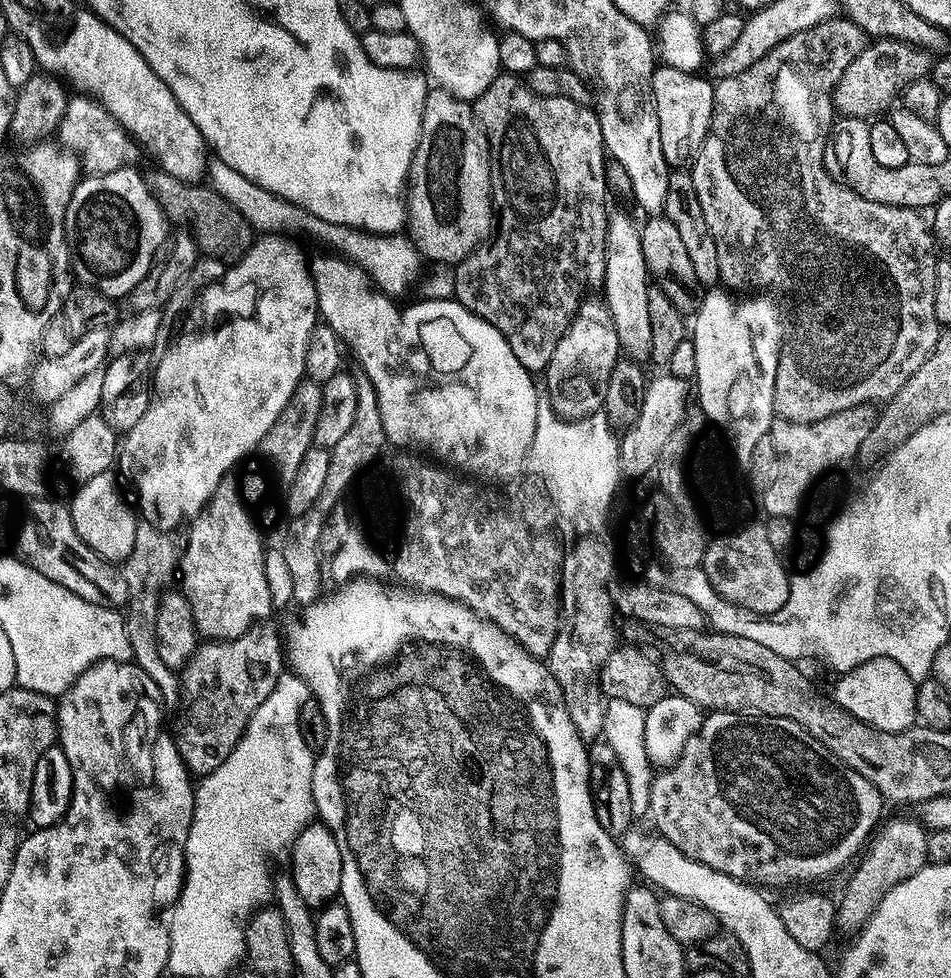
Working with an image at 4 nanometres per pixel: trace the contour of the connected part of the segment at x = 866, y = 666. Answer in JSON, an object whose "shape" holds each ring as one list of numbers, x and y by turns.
{"shape":[[879,656,873,660,862,662,851,672,841,675,838,680,840,681,836,684,835,706,844,708,849,715,861,720,864,724,869,724,870,727,883,732,901,732,917,723,915,706,917,681,912,680,910,674,906,674,906,670,902,670,902,666,898,666,898,662,885,656]]}

